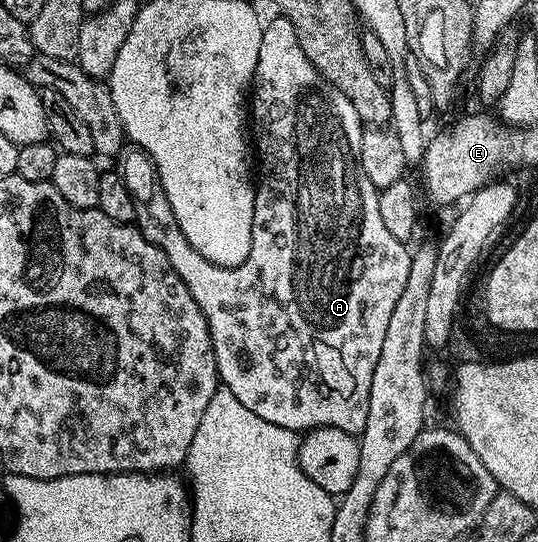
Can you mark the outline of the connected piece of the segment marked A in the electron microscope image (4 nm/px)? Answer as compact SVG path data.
M283 16L275 17L264 22L262 48L258 48L254 93L250 98L250 118L254 126L256 122L254 150L258 155L258 181L255 183L252 243L248 258L242 265L227 268L216 266L195 250L186 236L182 236L182 228L178 228L178 220L174 220L174 208L170 208L170 200L166 200L166 192L160 183L156 166L144 150L125 149L122 154L124 163L118 166L118 173L124 177L126 188L130 188L130 196L134 196L136 229L142 232L142 236L146 236L146 240L150 240L150 244L166 252L170 268L178 272L182 284L190 288L194 304L198 304L198 308L202 308L206 316L216 357L216 371L220 373L223 389L234 392L234 396L238 396L238 400L242 400L242 404L246 404L246 408L250 408L254 416L262 416L262 420L270 420L270 424L278 424L278 428L307 432L320 426L333 426L347 434L359 436L366 428L366 412L370 412L370 380L374 376L374 364L378 364L378 356L382 356L382 343L386 341L390 312L394 312L394 304L398 304L398 296L402 296L402 288L406 288L412 255L409 247L394 240L394 236L390 236L390 231L386 229L386 224L382 224L382 215L378 213L379 193L360 167L360 145L365 127L358 112L354 112L354 104L350 104L350 100L346 100L346 96L342 96L338 88L331 86L318 72L318 68L310 64L310 60L306 60L306 52L302 52L298 36L294 36L294 24L290 24L290 20Z

